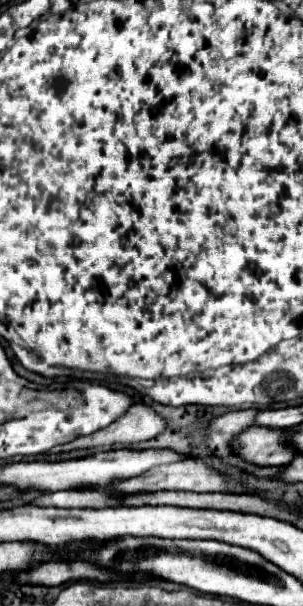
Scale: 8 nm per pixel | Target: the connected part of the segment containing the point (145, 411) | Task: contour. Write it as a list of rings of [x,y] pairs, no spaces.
[[[133,404],[125,416],[115,420],[111,426],[93,432],[89,436],[81,436],[71,444],[63,444],[53,448],[51,452],[65,452],[75,448],[99,448],[99,446],[113,446],[113,444],[135,444],[143,440],[151,440],[167,428],[167,420],[157,414],[147,404]]]

